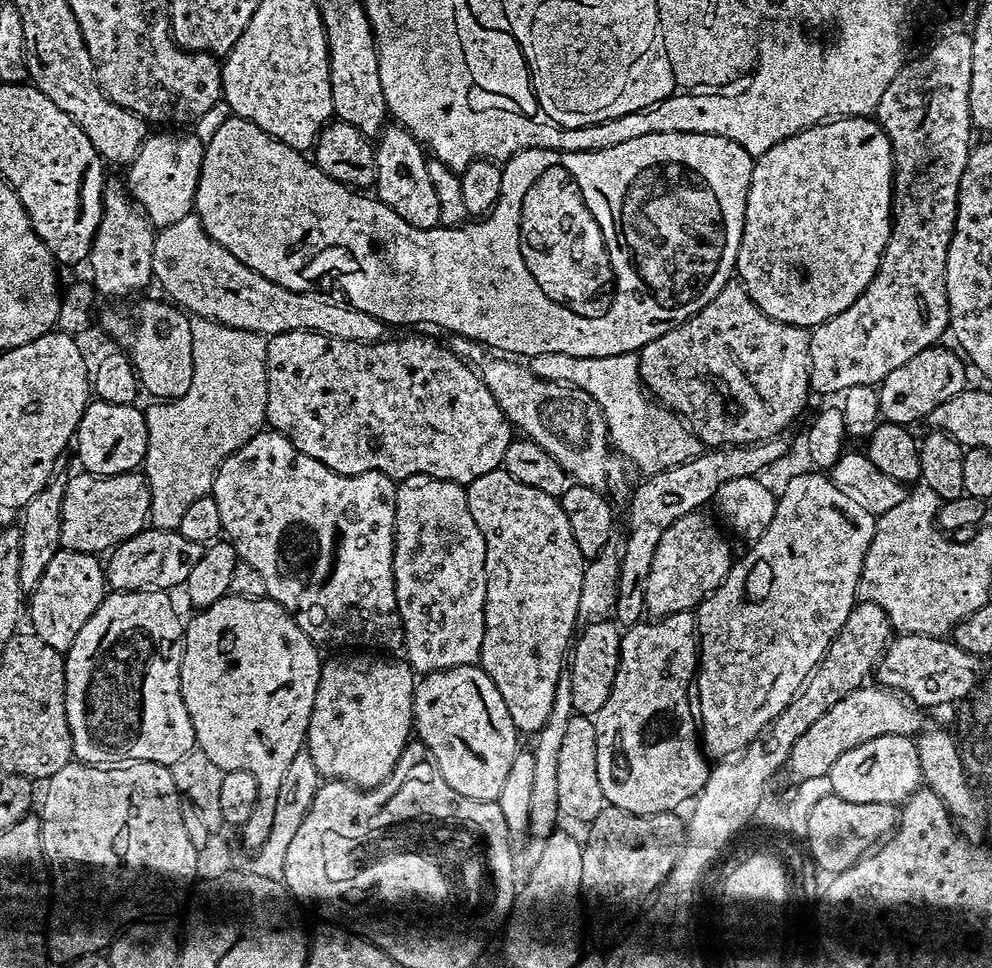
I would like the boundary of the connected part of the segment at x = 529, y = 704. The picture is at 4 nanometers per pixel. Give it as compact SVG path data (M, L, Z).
M503 470L474 478L466 491L470 514L474 514L474 522L478 522L478 530L482 530L486 542L486 602L479 667L498 686L498 694L502 694L502 702L510 710L517 733L535 734L546 726L546 718L550 718L554 690L560 673L565 671L566 657L578 628L578 597L582 595L586 561L578 550L578 542L574 542L574 534L570 534L570 522L566 522L557 497L542 494L534 486L522 486L518 478Z

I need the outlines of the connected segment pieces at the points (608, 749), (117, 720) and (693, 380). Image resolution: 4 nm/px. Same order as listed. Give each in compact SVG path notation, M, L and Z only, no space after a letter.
M675 612L649 621L649 624L641 622L623 629L614 686L610 686L606 706L602 706L594 717L598 738L598 783L602 785L602 794L609 805L636 815L676 812L679 804L694 801L706 786L710 769L690 695L698 671L696 617L692 612Z
M141 590L139 592L109 591L104 601L94 610L90 622L78 630L78 638L74 638L74 646L70 646L64 656L64 673L66 674L66 722L70 722L70 734L72 735L72 755L79 763L94 764L97 766L119 766L129 762L141 760L142 762L154 762L165 766L174 765L185 755L196 748L196 735L194 726L190 722L190 714L186 710L186 702L182 698L182 686L180 685L180 671L182 670L182 658L184 657L184 629L185 621L180 621L176 608L167 591Z
M729 282L726 286L722 286L722 290L718 290L718 294L714 294L714 298L710 298L710 302L706 302L706 306L702 306L702 310L695 312L688 320L681 320L675 326L669 326L666 334L662 334L658 338L654 338L650 343L644 345L638 353L640 362L640 379L647 391L663 407L671 408L677 416L683 418L688 427L691 428L701 445L707 446L709 449L723 448L734 444L757 444L763 440L775 440L785 435L784 431L799 418L804 412L804 407L808 404L808 396L810 397L810 332L807 328L799 328L793 324L783 324L774 318L767 316L761 308L754 302L754 298L750 298L750 294L744 289L743 284L739 282Z

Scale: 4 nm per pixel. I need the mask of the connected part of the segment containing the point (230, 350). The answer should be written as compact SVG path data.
M192 320L196 342L194 387L182 398L152 402L144 417L148 423L148 449L142 475L152 495L151 523L179 529L190 502L209 495L220 460L192 460L192 444L200 448L241 448L266 424L268 405L268 341L258 332L231 328L213 320Z

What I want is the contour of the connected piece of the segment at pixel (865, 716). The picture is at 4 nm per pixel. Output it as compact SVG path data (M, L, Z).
M873 687L851 690L835 702L818 722L811 723L810 728L794 742L786 765L786 772L793 776L793 781L828 774L846 750L854 750L854 746L862 746L862 742L870 742L870 738L882 738L886 734L915 737L921 731L921 709L908 696L892 688Z

